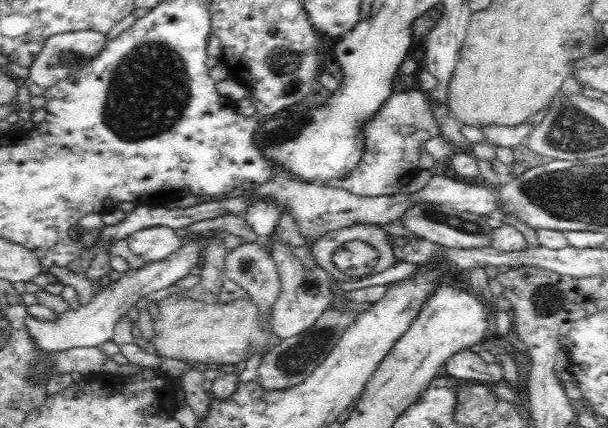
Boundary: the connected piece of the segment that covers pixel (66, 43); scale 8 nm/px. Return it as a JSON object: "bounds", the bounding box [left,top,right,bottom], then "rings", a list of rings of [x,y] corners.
{"bounds":[28,30,106,89],"rings":[[[83,30],[48,37],[43,43],[41,53],[28,67],[30,69],[28,79],[43,89],[48,89],[52,85],[76,75],[82,67],[90,65],[90,61],[96,59],[98,53],[102,52],[104,45],[106,45],[106,36],[96,31]]]}

